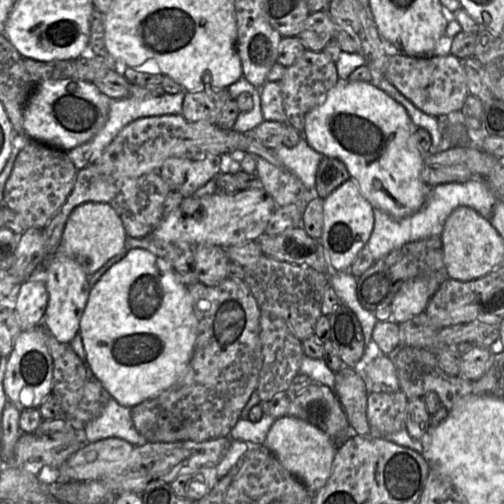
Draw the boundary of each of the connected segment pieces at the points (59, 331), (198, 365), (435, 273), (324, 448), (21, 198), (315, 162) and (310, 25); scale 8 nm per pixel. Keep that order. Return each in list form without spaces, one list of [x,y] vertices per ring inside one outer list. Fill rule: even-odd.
[[[66,255],[57,256],[47,264],[42,280],[48,291],[48,305],[42,324],[60,343],[70,343],[80,330],[80,320],[91,291],[89,278],[81,265]]]
[[[227,278],[215,286],[196,282],[187,289],[197,321],[192,357],[172,386],[131,408],[133,425],[147,442],[228,437],[258,384],[263,364],[260,308],[245,281]]]
[[[430,236],[407,243],[376,261],[366,272],[357,278],[357,298],[368,311],[375,312],[379,307],[390,305],[393,298],[407,281],[420,278],[426,280],[431,294],[449,279],[443,258],[443,242],[441,236]]]
[[[288,415],[275,420],[262,445],[265,445],[281,465],[301,481],[312,494],[327,483],[338,448],[336,442],[316,426]]]
[[[30,139],[19,152],[5,185],[4,206],[19,214],[27,228],[44,229],[73,190],[77,172],[67,151]]]
[[[301,138],[295,147],[289,148],[281,144],[275,151],[283,165],[309,190],[315,192],[316,173],[324,156],[313,149],[304,138]]]
[[[326,10],[310,13],[298,37],[306,50],[323,51],[334,39],[337,25]]]

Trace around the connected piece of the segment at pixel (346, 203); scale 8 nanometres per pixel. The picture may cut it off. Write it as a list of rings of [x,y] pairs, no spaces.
[[[352,178],[323,199],[323,208],[323,232],[320,241],[330,266],[337,271],[345,271],[351,267],[372,235],[375,224],[374,208]]]

